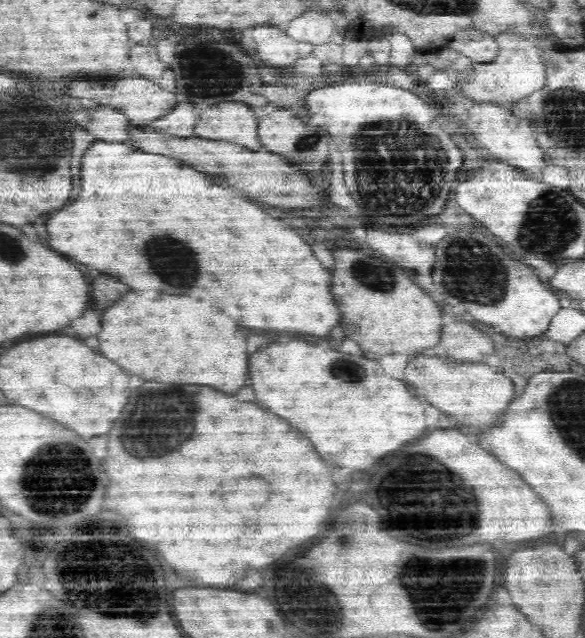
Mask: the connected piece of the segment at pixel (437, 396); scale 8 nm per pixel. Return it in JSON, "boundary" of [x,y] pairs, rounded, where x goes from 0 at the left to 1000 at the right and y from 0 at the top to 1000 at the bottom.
{"boundary":[[[726,558],[701,560],[692,599],[709,608],[709,621],[744,636],[788,668],[843,668],[856,658],[879,627],[879,602],[865,585],[850,585],[824,571],[788,571]]]}

